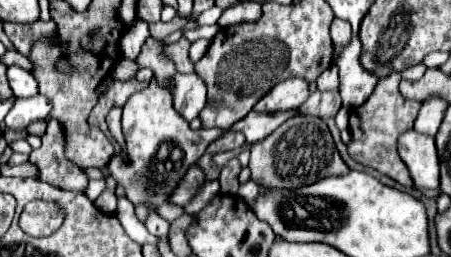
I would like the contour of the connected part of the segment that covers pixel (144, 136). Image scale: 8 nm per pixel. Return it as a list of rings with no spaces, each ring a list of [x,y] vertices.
[[[150,82],[150,86],[130,96],[124,104],[122,132],[126,140],[126,160],[122,152],[116,152],[108,162],[108,172],[118,186],[124,188],[126,198],[134,206],[146,206],[150,212],[156,212],[156,208],[166,204],[174,194],[186,170],[202,158],[208,144],[218,140],[226,130],[192,130],[190,124],[176,112],[172,94],[156,82]]]

